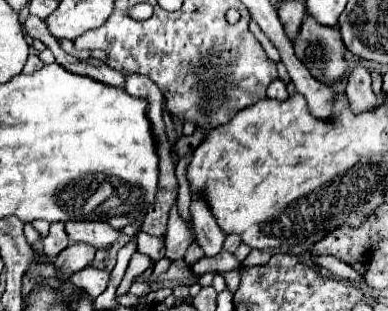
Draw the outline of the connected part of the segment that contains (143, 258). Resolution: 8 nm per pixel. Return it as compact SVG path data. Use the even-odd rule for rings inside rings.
M135 251L129 261L125 275L120 285L118 285L118 295L124 295L124 293L130 289L130 285L133 283L133 278L142 274L152 264L153 261L148 256Z

